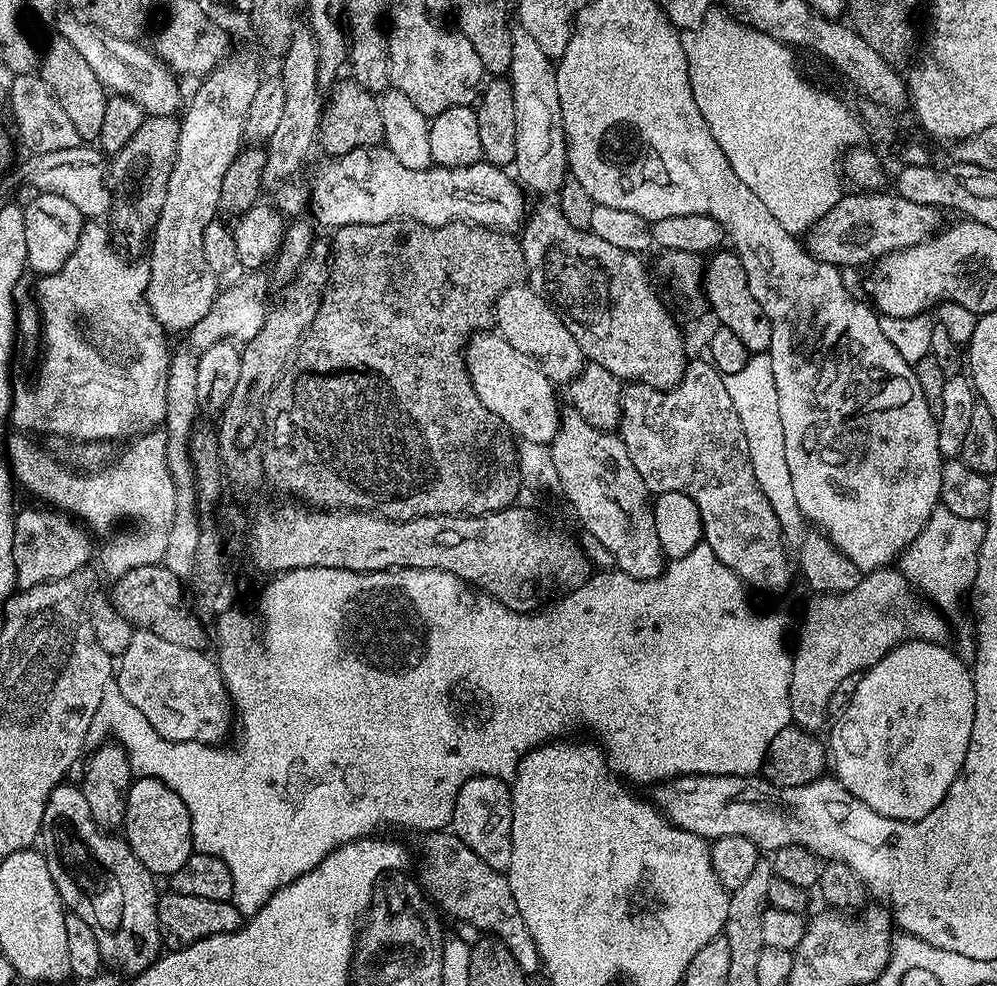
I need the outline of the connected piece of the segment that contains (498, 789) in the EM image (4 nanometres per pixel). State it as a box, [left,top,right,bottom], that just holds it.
[451,776,512,872]

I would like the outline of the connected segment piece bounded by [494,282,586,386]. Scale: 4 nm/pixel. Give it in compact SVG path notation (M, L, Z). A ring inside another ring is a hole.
M527 283L513 284L496 300L494 328L503 340L510 342L510 346L518 350L518 354L537 364L542 374L546 374L546 378L551 380L553 385L567 385L586 363L584 352L578 346L578 342L574 342L574 334L566 330L560 313Z

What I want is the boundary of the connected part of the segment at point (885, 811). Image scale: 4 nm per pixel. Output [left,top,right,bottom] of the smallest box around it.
[830,640,976,822]

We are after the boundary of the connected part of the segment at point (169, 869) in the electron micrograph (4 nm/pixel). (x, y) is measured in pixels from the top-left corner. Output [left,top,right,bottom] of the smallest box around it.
[122,776,192,874]

